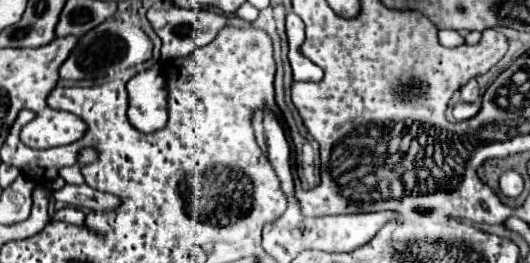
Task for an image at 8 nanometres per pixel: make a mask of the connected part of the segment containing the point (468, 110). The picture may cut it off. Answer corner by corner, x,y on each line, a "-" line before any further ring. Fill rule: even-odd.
458,102
456,106
454,106
454,118
458,120
458,122
462,122
462,120
468,120
468,118
472,118
472,116
476,116
476,112
480,110
480,106
474,102
474,104
468,104
468,102

